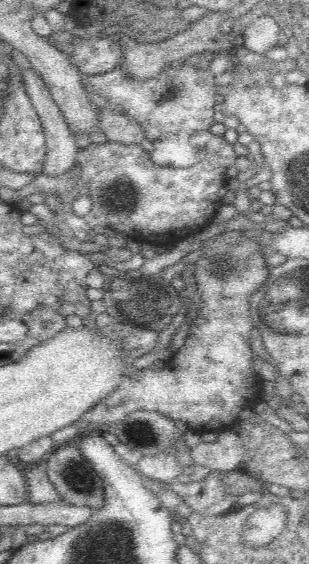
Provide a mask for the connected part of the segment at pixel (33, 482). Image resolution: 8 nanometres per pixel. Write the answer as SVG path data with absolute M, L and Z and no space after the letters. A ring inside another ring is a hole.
M45 461L31 465L29 469L27 467L24 468L27 480L27 496L29 496L27 501L33 504L51 503L61 500L61 496L53 487L53 484L49 482L49 476L47 476L45 468Z

